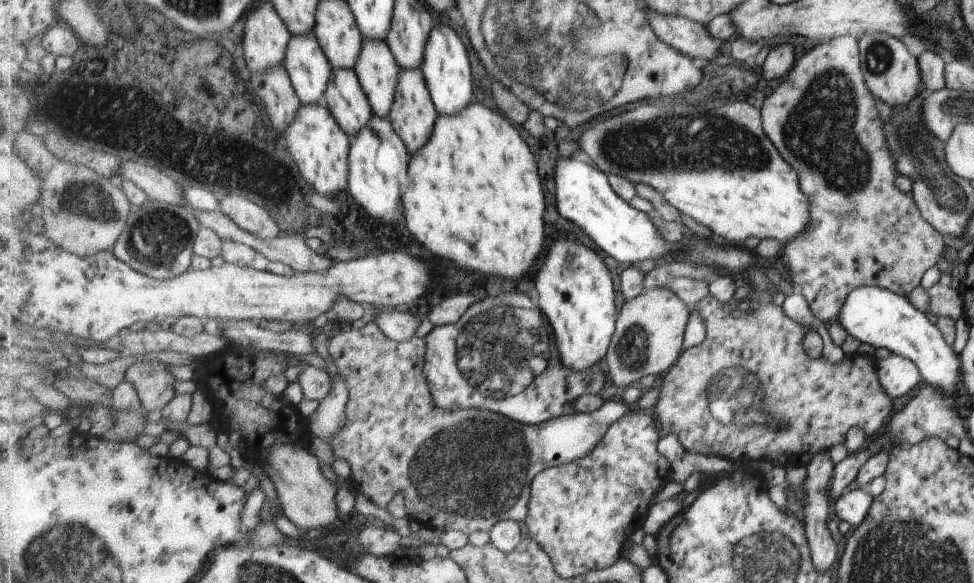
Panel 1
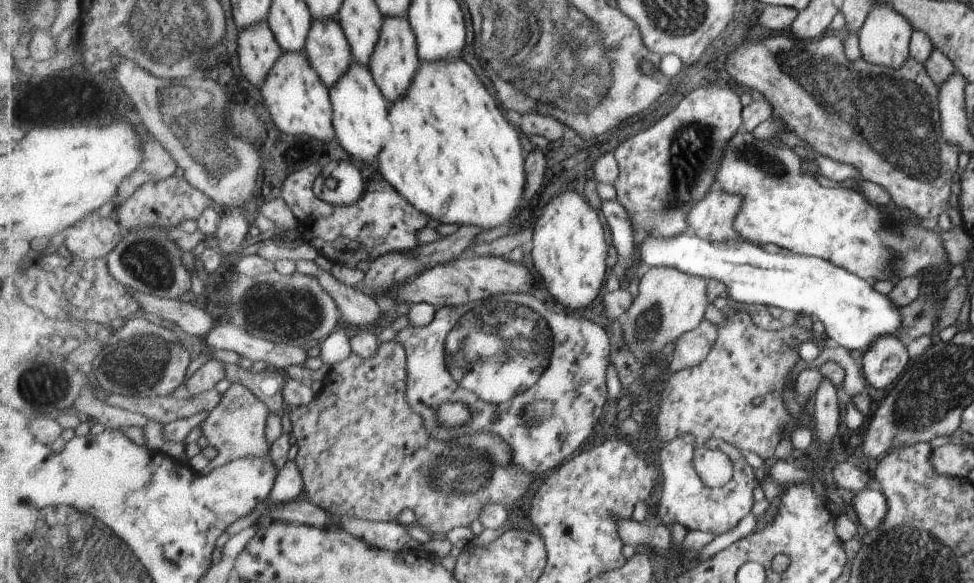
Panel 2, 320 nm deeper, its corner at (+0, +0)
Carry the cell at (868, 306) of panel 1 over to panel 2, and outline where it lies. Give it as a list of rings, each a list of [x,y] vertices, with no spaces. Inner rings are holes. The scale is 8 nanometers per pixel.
[[[686,232],[673,238],[649,236],[639,246],[639,259],[650,268],[675,268],[689,276],[721,282],[725,296],[737,304],[772,306],[810,316],[823,325],[826,342],[849,351],[867,350],[875,338],[900,334],[899,308],[887,296],[875,292],[871,282],[815,256],[767,254],[745,239],[709,242]]]

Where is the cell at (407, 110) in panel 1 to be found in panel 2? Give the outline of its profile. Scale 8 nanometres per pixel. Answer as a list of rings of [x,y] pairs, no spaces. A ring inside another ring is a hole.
[[[384,17],[380,41],[370,60],[369,68],[389,103],[394,103],[406,95],[420,66],[417,38],[410,20],[407,17]]]

